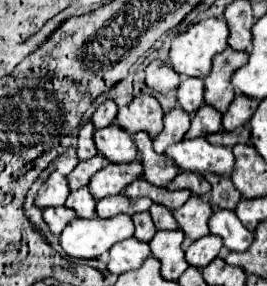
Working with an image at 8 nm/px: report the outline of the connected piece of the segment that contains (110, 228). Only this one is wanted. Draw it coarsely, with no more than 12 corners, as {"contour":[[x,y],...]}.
{"contour":[[128,214],[74,218],[60,234],[68,256],[100,258],[134,236]]}

